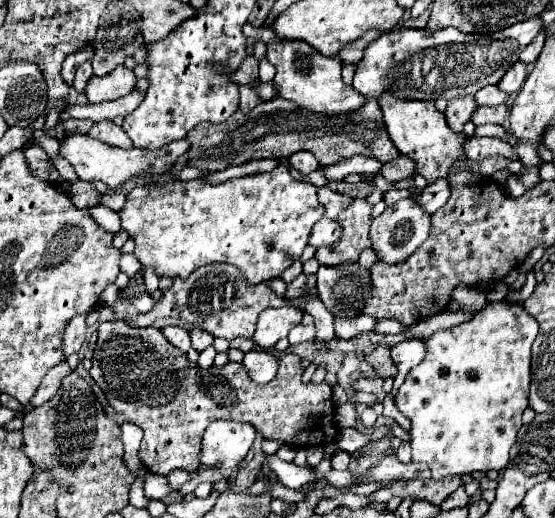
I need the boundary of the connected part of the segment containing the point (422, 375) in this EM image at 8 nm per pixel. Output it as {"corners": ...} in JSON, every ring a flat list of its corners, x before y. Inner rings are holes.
{"corners":[[487,302,469,322,439,330,425,338,427,356,415,366,401,388,395,404,411,422,411,450,415,462,425,462,435,480,469,474,475,470,503,470,509,462,509,450,521,428,521,414,527,408,531,382,531,344,537,336,537,322,521,308,521,304]]}

